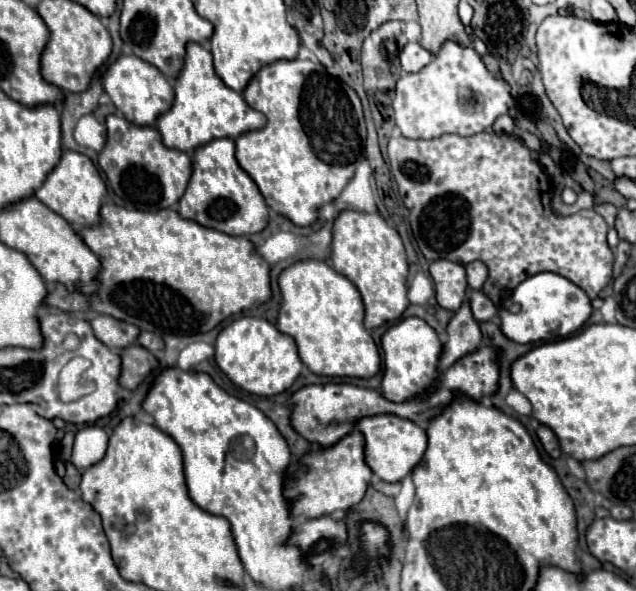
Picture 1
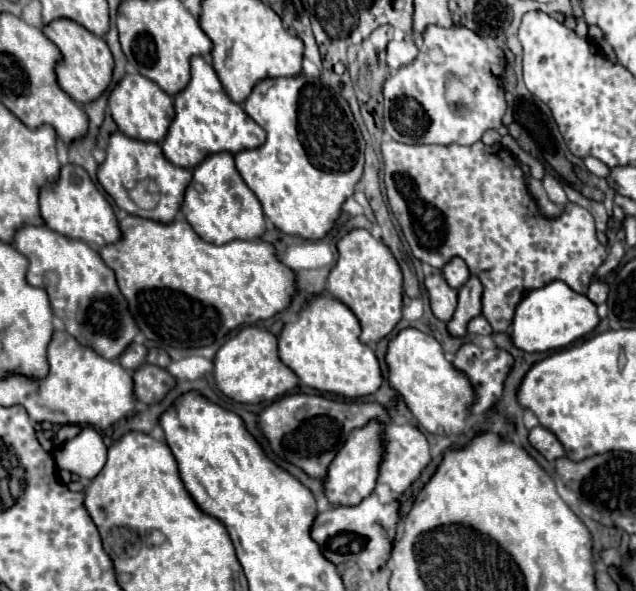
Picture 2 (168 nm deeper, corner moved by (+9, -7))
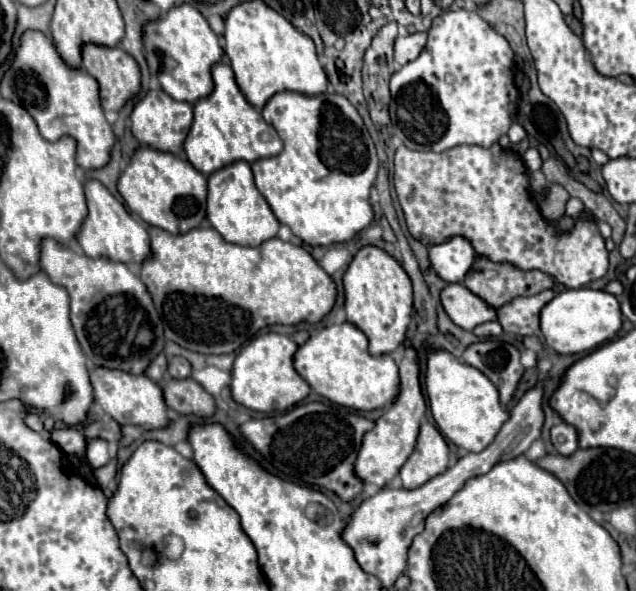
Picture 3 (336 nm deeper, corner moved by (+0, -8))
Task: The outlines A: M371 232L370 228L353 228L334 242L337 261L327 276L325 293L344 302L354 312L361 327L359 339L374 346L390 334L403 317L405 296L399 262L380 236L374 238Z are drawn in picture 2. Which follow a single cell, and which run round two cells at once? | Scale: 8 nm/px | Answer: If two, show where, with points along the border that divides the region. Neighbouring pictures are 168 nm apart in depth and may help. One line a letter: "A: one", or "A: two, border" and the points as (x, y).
A: one

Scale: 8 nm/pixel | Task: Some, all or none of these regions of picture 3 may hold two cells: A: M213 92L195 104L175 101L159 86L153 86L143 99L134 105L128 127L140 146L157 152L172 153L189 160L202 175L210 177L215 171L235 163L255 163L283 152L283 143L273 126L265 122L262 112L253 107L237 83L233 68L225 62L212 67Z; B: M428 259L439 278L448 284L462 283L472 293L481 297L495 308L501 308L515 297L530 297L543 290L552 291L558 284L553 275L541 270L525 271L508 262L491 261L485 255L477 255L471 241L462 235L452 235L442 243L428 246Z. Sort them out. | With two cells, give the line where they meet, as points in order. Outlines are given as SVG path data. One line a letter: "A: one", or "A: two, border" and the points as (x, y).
A: two, border (193, 104), (193, 117), (190, 128), (184, 138), (183, 154)
B: two, border (476, 254), (475, 260), (464, 275), (462, 282)

